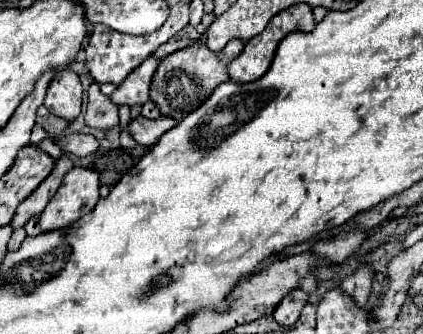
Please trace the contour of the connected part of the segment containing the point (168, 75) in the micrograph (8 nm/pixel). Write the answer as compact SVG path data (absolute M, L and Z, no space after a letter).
M199 39L199 41L191 43L189 47L179 49L175 53L167 55L165 59L161 59L161 63L153 75L153 83L151 83L151 101L159 107L161 115L179 121L185 115L189 115L191 111L195 111L197 107L201 107L201 103L205 103L205 99L209 99L209 95L217 89L217 85L229 81L227 65L231 59L235 59L241 53L243 45L245 43L241 39L231 39L225 49L221 49L219 53L213 53L203 43L203 39Z

